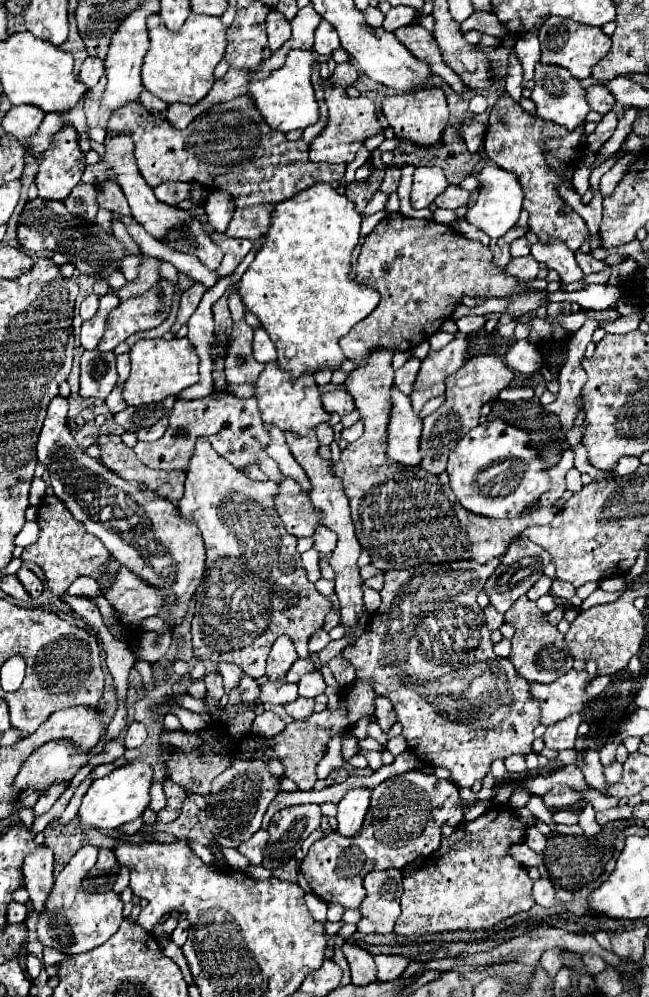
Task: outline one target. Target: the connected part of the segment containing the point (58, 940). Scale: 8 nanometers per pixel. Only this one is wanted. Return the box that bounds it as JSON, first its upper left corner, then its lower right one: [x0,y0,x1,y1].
[37,846,123,954]

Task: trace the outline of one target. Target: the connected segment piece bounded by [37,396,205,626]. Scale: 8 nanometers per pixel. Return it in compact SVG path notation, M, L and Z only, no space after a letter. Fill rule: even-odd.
M57 396L51 400L37 442L37 458L49 472L53 494L67 506L75 520L85 524L89 534L103 542L117 562L129 566L157 588L173 590L177 600L169 606L169 618L173 626L181 624L205 570L205 546L197 526L181 516L179 506L167 502L157 492L143 484L121 480L99 458L89 458L71 436L67 410L69 404L65 398Z

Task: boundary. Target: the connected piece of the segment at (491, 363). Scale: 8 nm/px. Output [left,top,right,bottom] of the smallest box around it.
[421,354,515,474]

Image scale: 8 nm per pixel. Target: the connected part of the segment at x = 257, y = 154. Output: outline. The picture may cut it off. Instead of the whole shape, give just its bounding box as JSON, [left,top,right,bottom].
[107,94,345,241]

